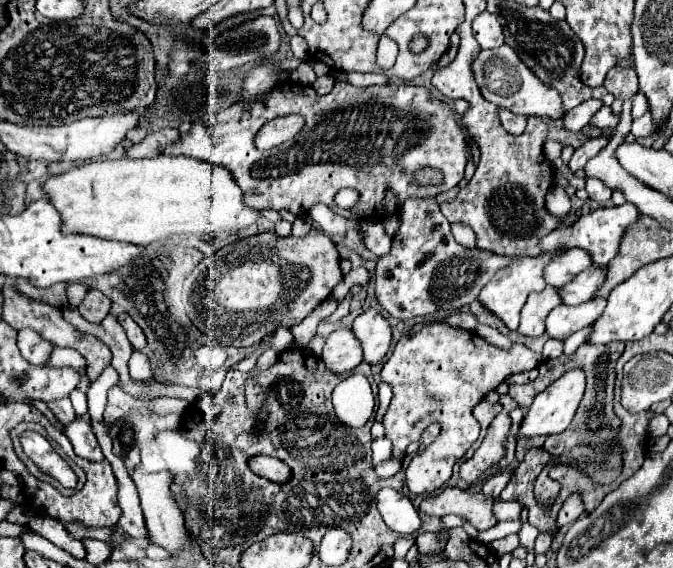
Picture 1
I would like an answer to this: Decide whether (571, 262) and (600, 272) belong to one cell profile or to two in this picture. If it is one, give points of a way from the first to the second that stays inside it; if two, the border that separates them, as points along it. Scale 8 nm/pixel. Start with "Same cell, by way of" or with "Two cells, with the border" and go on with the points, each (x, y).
Two cells, with the border (560, 288), (572, 281), (576, 275), (589, 269), (593, 264)

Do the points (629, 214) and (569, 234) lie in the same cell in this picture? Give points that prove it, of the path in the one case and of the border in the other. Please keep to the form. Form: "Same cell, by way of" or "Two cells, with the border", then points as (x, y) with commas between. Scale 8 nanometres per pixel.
Same cell, by way of (594, 232), (584, 230)

